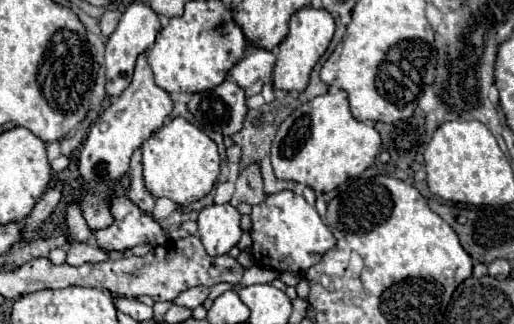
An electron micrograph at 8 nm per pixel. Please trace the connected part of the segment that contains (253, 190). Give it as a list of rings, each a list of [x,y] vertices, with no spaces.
[[[252,162],[250,166],[246,166],[238,180],[236,180],[236,190],[234,190],[234,196],[230,200],[230,204],[238,206],[240,202],[246,202],[250,206],[254,204],[260,204],[262,200],[266,198],[264,190],[262,190],[262,176],[260,176],[260,168],[256,162]]]

